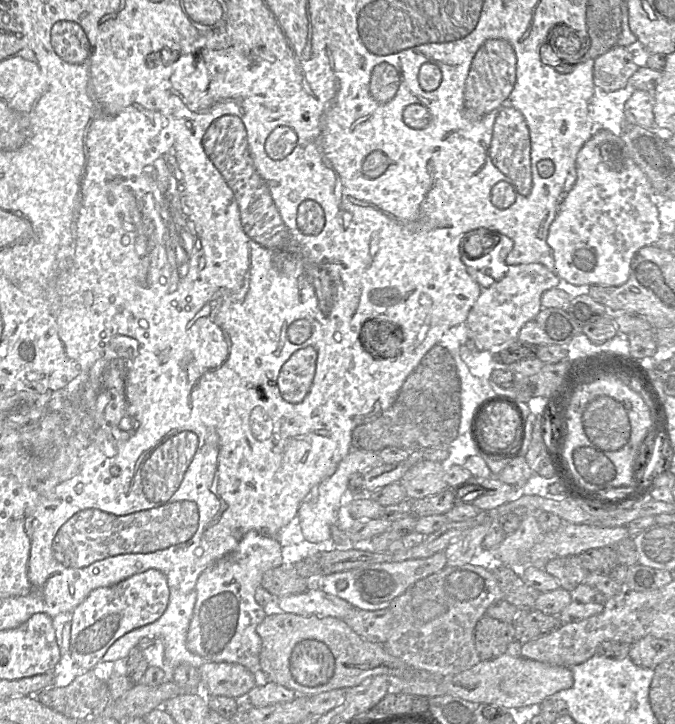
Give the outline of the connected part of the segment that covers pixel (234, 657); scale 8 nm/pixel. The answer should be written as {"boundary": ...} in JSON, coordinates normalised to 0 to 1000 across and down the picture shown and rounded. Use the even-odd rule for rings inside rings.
{"boundary":[[[373,732],[345,761],[302,786],[290,804],[290,833],[276,880],[277,896],[307,914],[351,916],[378,932],[387,932],[384,903],[388,885],[379,866],[394,848],[376,822],[391,791],[418,779],[416,753],[409,742]]]}

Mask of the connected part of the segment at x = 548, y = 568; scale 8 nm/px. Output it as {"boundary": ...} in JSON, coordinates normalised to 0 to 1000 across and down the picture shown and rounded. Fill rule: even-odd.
{"boundary":[[[856,767],[821,771],[807,779],[806,787],[828,802],[831,812],[843,818],[865,805],[870,796]]]}

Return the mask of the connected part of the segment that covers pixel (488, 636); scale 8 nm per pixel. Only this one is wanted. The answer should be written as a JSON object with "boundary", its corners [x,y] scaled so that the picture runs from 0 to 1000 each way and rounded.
{"boundary":[[[720,848],[708,856],[702,867],[702,890],[711,913],[729,912],[750,902],[753,891],[761,884],[759,860],[739,858]]]}

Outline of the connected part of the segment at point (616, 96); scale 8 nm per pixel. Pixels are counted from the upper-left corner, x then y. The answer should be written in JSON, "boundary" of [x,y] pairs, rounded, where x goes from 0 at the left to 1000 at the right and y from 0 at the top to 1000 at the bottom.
{"boundary":[[[936,116],[911,126],[895,126],[881,119],[873,141],[873,153],[881,180],[901,180],[919,188],[921,171],[927,166],[924,145],[941,126]]]}

